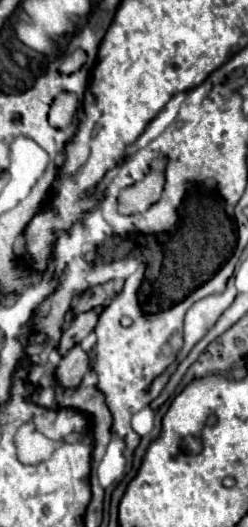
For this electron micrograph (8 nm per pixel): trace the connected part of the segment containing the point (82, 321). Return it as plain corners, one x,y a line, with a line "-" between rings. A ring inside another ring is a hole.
99,305
99,307
93,307
91,311
79,313
73,319
73,323
65,329
65,333
61,337
61,343
59,343
59,353
61,355
76,344
80,345
84,351
91,352
93,350
97,341
94,329
103,309
105,309
105,305

